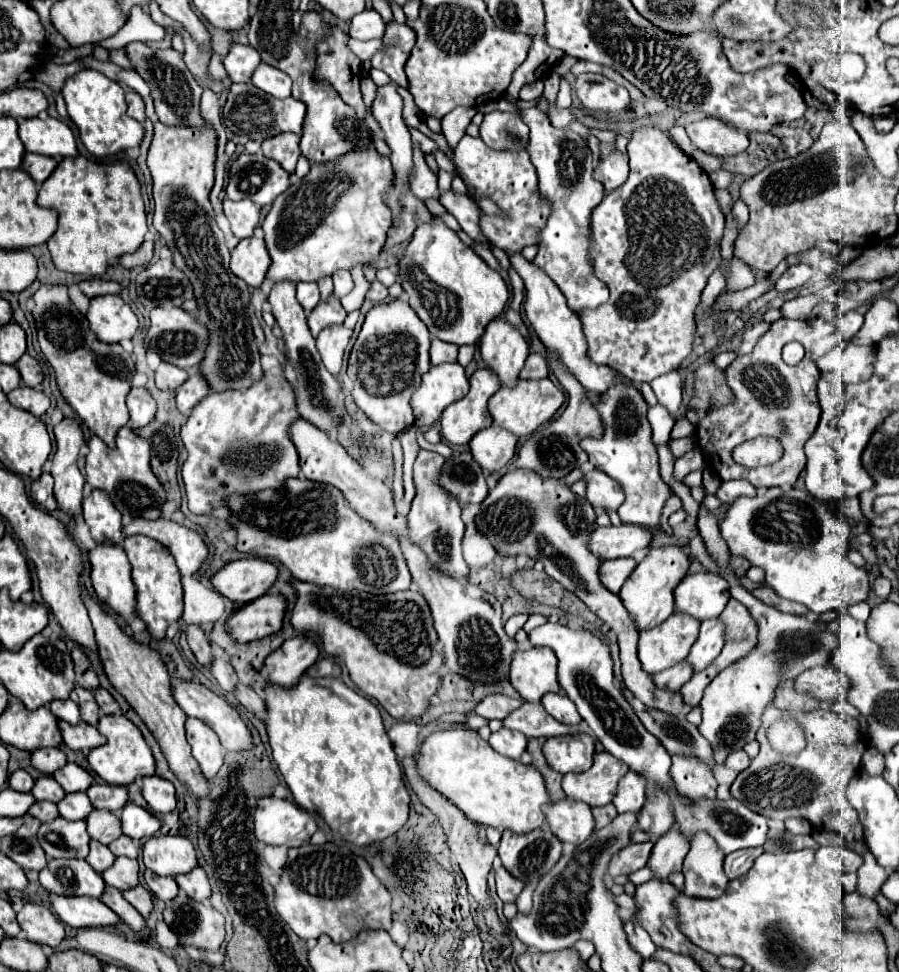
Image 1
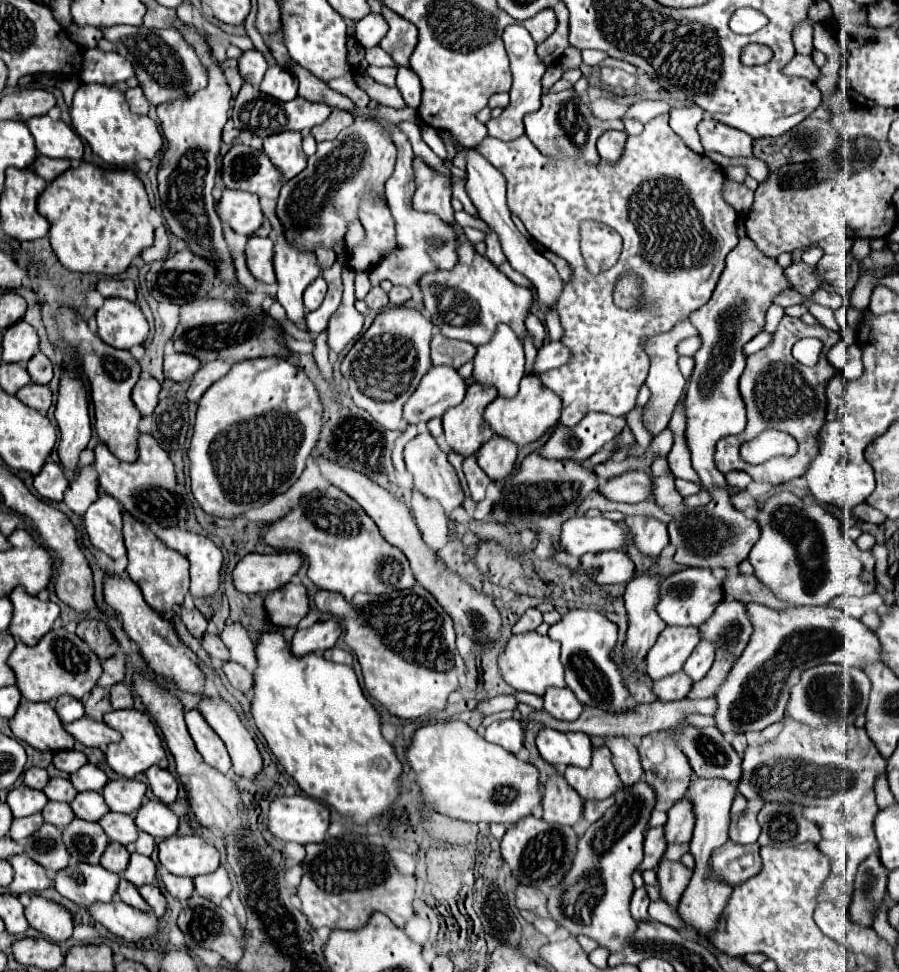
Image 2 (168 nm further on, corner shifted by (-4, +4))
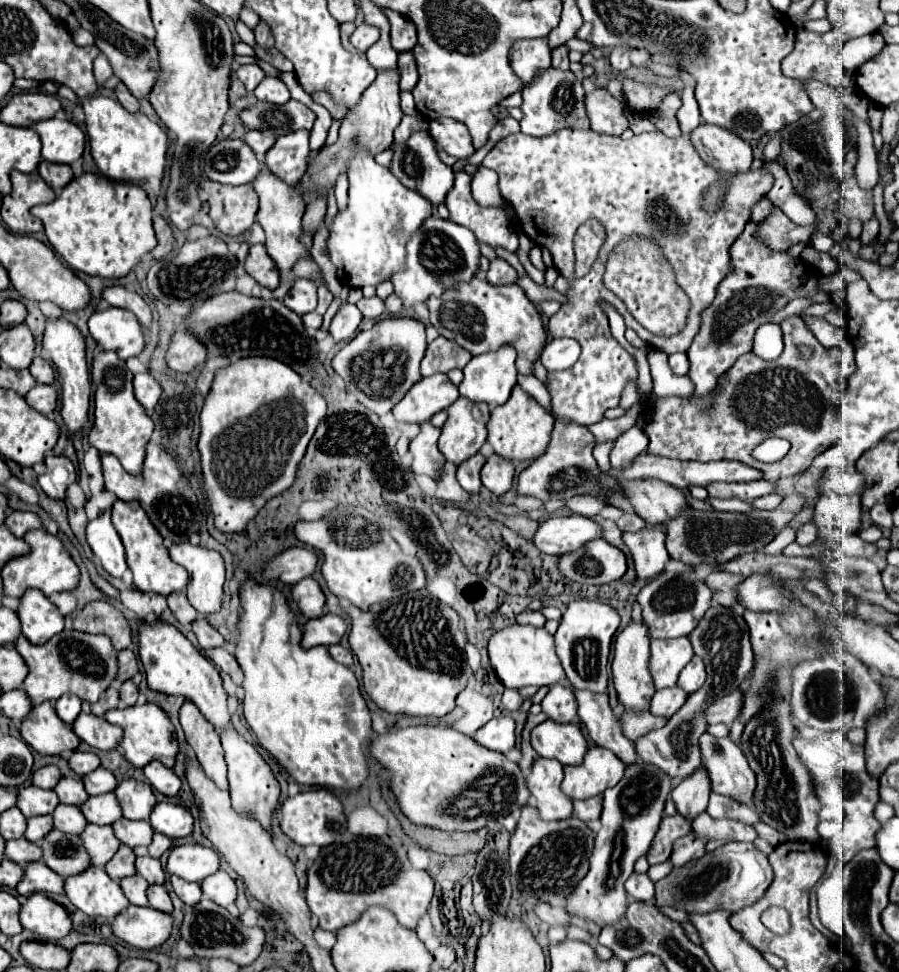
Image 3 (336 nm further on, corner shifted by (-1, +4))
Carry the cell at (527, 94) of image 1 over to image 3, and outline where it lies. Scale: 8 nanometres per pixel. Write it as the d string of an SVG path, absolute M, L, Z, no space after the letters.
M561 45L557 49L553 49L553 69L561 69L561 71L569 71L569 59L567 59L567 47Z

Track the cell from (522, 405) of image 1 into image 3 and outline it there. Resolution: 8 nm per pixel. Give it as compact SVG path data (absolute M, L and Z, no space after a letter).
M515 385L509 401L491 411L491 417L487 423L487 431L489 431L487 441L497 455L519 463L525 459L535 459L545 451L553 425L555 425L553 415L543 405L539 405L527 391Z

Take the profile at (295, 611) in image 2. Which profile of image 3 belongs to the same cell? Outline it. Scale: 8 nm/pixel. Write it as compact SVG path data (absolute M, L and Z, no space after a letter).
M305 577L299 583L295 583L291 587L291 597L307 619L315 619L321 615L325 605L325 595L311 577Z

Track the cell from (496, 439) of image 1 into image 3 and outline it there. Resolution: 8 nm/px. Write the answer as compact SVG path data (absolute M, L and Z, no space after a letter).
M497 453L489 455L481 469L483 485L497 497L511 489L513 475L515 475L515 465L509 459L501 459Z

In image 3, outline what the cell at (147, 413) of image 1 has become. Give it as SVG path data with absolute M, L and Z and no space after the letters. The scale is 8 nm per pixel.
M139 373L133 379L133 387L135 387L135 399L145 407L147 415L151 415L161 395L161 387L157 379L151 373Z

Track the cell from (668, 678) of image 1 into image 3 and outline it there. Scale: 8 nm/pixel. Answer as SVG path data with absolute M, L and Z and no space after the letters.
M679 685L659 689L659 691L655 691L655 695L651 699L651 711L653 711L653 715L671 717L683 707L685 699L687 699L687 695Z

